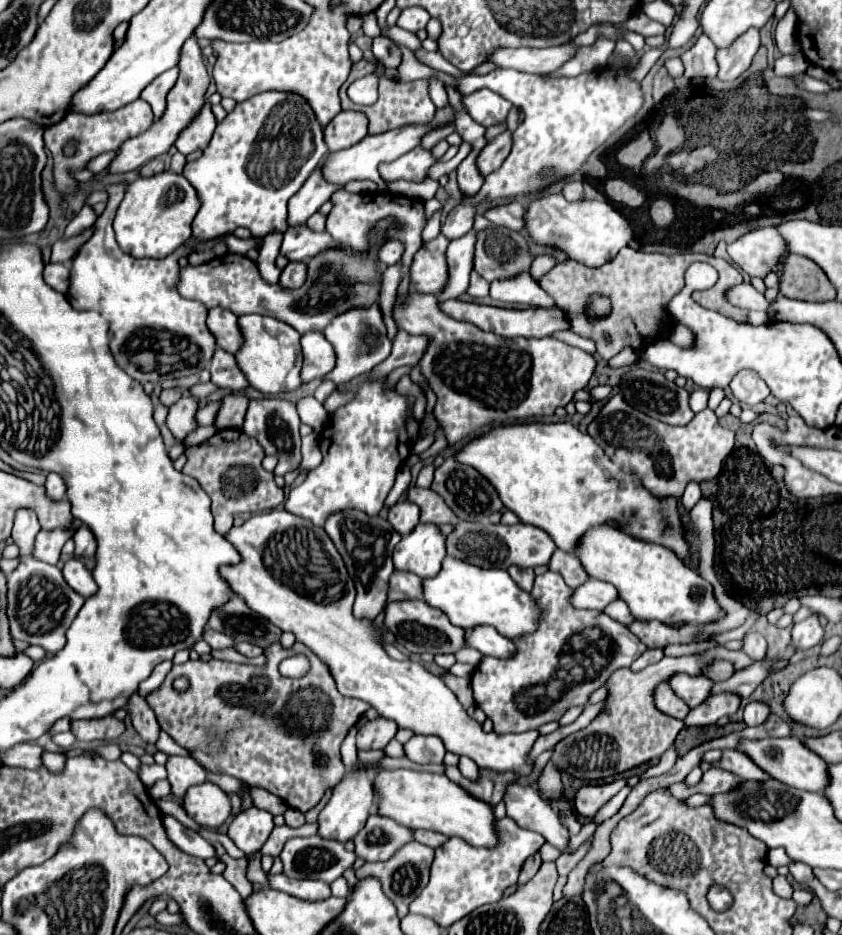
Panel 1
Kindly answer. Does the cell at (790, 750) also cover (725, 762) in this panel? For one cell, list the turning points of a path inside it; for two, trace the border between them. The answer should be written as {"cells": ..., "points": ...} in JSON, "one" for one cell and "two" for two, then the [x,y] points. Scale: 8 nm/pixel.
{"cells":"two","points":[[737,749],[749,755],[750,759],[766,773],[769,773],[771,778]]}

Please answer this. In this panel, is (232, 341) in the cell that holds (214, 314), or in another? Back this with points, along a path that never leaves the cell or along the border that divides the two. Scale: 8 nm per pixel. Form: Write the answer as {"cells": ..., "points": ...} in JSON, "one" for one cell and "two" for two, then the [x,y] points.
{"cells":"one","points":[[231,340]]}

